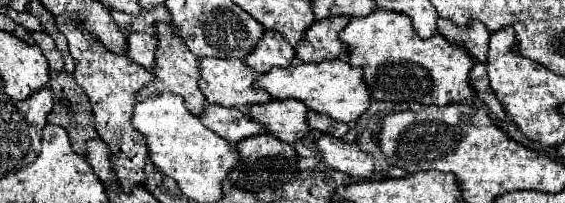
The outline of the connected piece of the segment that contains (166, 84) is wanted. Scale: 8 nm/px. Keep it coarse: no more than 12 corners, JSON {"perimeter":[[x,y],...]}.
{"perimeter":[[154,23],[154,79],[136,95],[144,101],[170,91],[200,115],[198,57],[168,23]]}

